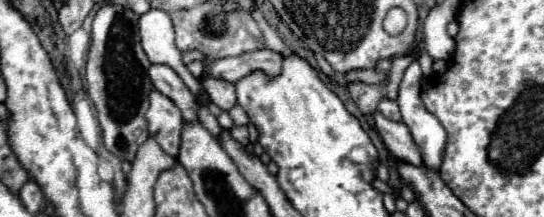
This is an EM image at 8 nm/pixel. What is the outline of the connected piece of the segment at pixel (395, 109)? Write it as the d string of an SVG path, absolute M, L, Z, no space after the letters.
M383 98L383 100L381 100L381 104L379 104L379 112L381 112L385 118L389 118L389 120L395 120L395 122L399 122L399 120L401 120L399 106L397 106L393 100Z

